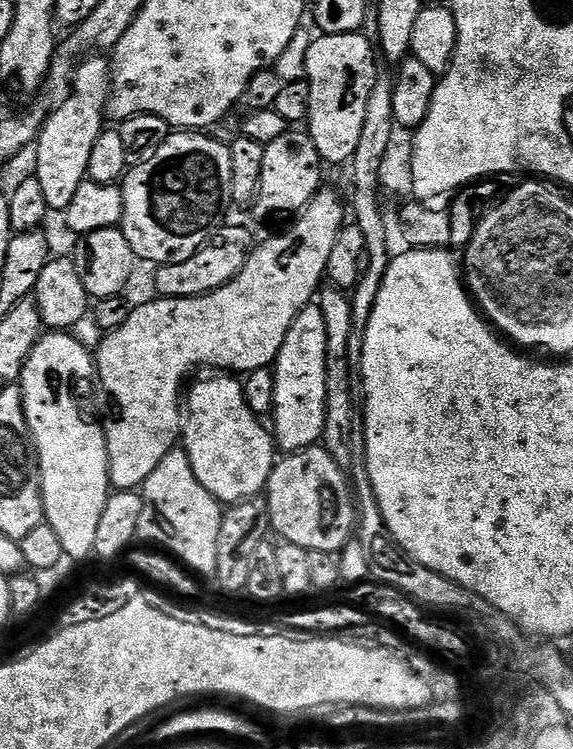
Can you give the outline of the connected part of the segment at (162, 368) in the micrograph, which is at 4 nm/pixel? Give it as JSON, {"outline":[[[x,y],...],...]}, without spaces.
{"outline":[[[317,192],[307,208],[295,217],[289,232],[272,236],[265,244],[257,243],[248,255],[246,266],[226,286],[205,296],[190,298],[155,298],[145,304],[136,304],[130,318],[120,328],[103,337],[100,349],[94,352],[94,372],[100,375],[100,384],[116,403],[112,421],[106,424],[104,436],[108,439],[108,478],[116,490],[136,490],[143,485],[154,466],[177,447],[182,436],[182,392],[180,383],[195,368],[223,370],[228,374],[247,374],[275,365],[276,356],[286,342],[286,334],[302,309],[317,299],[328,271],[330,250],[341,228],[346,223],[346,204],[336,192]]]}

